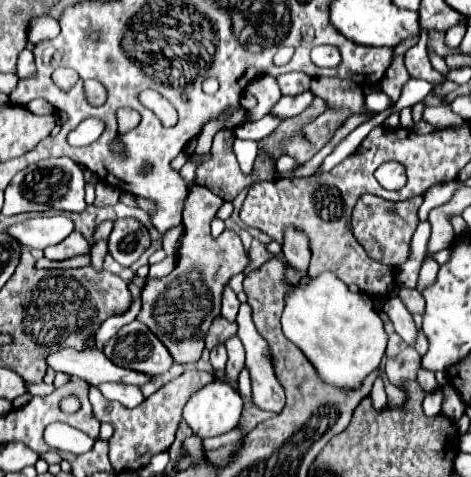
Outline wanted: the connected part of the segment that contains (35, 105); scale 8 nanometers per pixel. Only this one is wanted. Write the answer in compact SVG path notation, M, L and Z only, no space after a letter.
M43 98L31 100L29 106L31 106L31 110L33 110L35 114L53 114L53 112L55 112L55 108L53 108L51 104L47 104L47 100L43 100Z

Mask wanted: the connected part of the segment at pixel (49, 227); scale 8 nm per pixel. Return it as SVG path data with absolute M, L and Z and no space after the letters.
M43 216L19 222L7 230L9 236L15 236L23 246L29 248L47 248L65 240L75 230L75 224L67 216Z

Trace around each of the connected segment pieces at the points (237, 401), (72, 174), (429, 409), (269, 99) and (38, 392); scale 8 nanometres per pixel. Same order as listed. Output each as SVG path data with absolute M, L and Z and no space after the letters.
M215 380L191 394L183 418L199 438L219 436L233 430L241 418L241 396L227 382Z
M67 156L39 160L17 172L17 176L5 188L3 214L13 216L21 212L45 212L45 210L65 210L83 212L85 210L85 180L81 168Z
M437 388L437 392L425 396L423 400L423 412L427 412L427 416L439 414L441 412L441 404L443 404L443 388Z
M259 76L259 78L255 78L247 86L246 91L258 99L257 106L251 108L249 114L247 114L247 116L255 116L255 118L263 118L267 114L267 110L275 104L277 96L279 96L279 90L275 88L273 76Z
M25 382L25 388L33 396L47 396L47 394L51 394L55 390L55 386L49 386L45 382L41 382L41 384L29 384L29 382Z

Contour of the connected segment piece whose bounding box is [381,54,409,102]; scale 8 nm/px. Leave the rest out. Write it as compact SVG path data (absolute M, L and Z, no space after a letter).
M399 54L388 68L383 81L383 92L395 102L401 95L403 84L409 80L409 72L405 68L405 56Z

